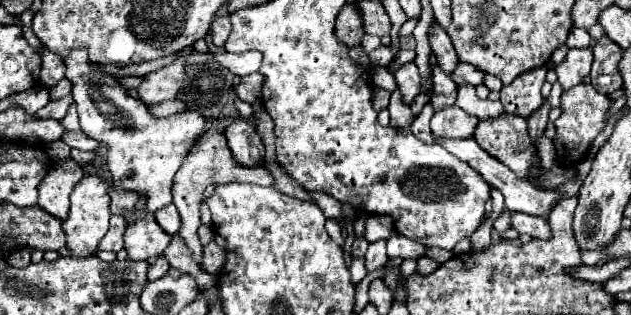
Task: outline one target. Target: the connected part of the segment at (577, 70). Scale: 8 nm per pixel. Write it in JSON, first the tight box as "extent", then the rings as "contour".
{"extent":[555,49,593,89],"contour":[[[569,49],[565,61],[555,67],[555,73],[563,89],[571,89],[573,85],[579,85],[583,77],[589,75],[591,63],[593,63],[591,49]]]}

